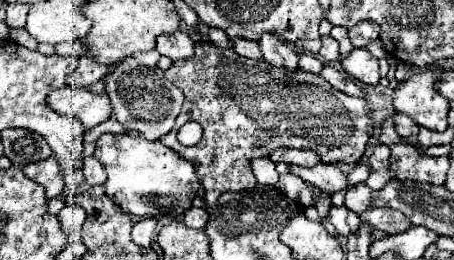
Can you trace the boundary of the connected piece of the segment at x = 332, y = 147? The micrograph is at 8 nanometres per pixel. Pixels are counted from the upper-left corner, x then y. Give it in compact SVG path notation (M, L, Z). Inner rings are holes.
M197 41L195 55L191 59L173 61L173 65L165 71L165 77L183 91L185 101L179 117L175 119L175 127L165 137L161 137L161 141L167 147L179 151L179 155L185 155L185 159L201 163L201 171L197 171L197 175L201 175L201 185L205 189L203 199L207 207L213 207L217 197L225 191L253 189L257 183L253 179L251 161L257 157L269 157L275 149L311 149L321 157L323 163L345 163L353 167L365 155L367 143L375 133L371 109L367 107L365 99L349 97L323 79L311 83L309 77L319 75L309 71L269 67L265 61L239 57L231 47L221 49L211 41ZM187 121L197 121L203 127L203 139L195 147L185 147L175 137L181 125Z

